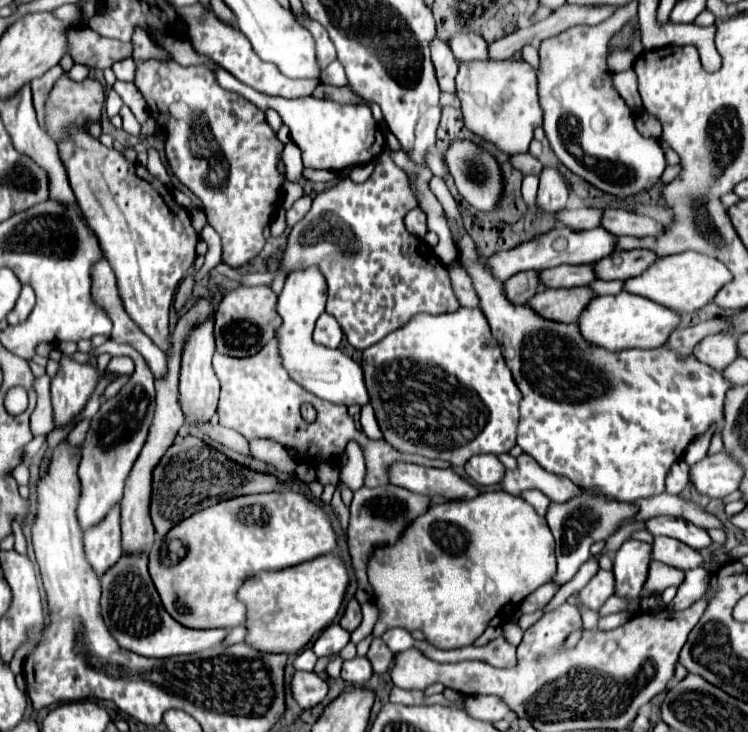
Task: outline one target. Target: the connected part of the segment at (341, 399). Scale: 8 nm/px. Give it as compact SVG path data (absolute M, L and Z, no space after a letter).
M311 267L305 271L291 273L287 277L275 307L277 315L281 317L281 325L275 329L281 365L297 385L301 385L305 391L313 393L323 401L341 403L347 407L355 403L365 405L369 403L369 397L363 385L363 371L359 363L355 363L351 357L347 357L339 349L329 349L313 341L315 321L325 311L325 301L327 301L327 285L319 269Z

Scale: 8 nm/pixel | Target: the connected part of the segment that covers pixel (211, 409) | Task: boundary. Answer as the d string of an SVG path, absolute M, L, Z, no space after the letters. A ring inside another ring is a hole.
M205 321L201 327L193 329L185 341L183 349L183 363L181 363L181 377L179 377L179 403L185 415L187 425L195 425L197 421L207 421L215 415L217 401L219 401L219 381L215 377L211 357L215 351L213 339L213 321Z

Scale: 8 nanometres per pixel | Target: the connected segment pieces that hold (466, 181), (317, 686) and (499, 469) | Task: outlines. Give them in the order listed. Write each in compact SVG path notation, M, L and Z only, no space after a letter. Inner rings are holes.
M457 139L449 147L449 151L445 155L445 163L447 163L449 173L453 175L455 185L457 185L463 199L467 199L477 209L493 209L495 207L495 203L501 197L503 185L501 185L501 169L489 151L479 149L471 141L459 141Z
M295 671L291 679L291 693L293 699L299 703L301 709L311 709L317 703L321 703L327 695L329 687L317 673L307 671Z
M475 455L465 465L465 471L477 485L497 485L505 475L505 465L497 455Z

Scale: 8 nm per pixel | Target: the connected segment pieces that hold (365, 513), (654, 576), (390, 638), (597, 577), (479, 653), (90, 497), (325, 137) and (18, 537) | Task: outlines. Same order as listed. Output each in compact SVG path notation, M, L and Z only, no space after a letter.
M387 485L387 487L361 487L359 491L355 491L353 495L353 503L351 503L351 521L349 521L349 529L347 529L347 545L349 545L349 557L351 557L351 567L355 571L357 577L357 601L365 603L365 601L373 601L373 589L371 583L367 581L367 557L371 553L371 547L379 547L379 545L391 545L395 543L403 529L409 525L409 521L413 521L415 517L423 515L429 509L429 499L425 495L419 493L411 493L403 487L395 487L395 485Z
M651 561L649 575L645 581L645 591L665 591L667 587L679 587L683 579L685 579L683 571L673 569L659 561Z
M395 627L395 629L387 629L383 633L383 641L387 643L387 647L393 651L393 653L399 653L399 651L405 651L405 649L411 649L415 647L415 639L409 631L401 629L401 627Z
M599 569L599 571L591 577L591 581L579 591L579 597L569 597L567 601L569 601L571 605L575 605L575 603L579 601L579 603L583 603L585 607L591 607L591 609L599 611L601 605L613 595L613 585L615 585L615 581L613 581L613 571L603 571L603 569Z
M503 635L489 641L487 645L471 645L461 649L443 651L443 661L467 661L467 659L479 659L493 667L513 667L515 665L515 645L511 645Z
M107 341L99 349L115 349L113 355L129 355L135 361L135 371L131 379L121 387L121 391L103 403L99 411L93 415L91 429L83 441L83 455L79 465L79 479L81 479L81 499L77 507L77 517L87 531L91 525L99 523L109 509L123 499L123 485L135 463L135 457L141 453L143 443L147 439L147 429L151 425L151 417L155 411L155 385L153 373L149 371L147 361L143 361L141 353L135 349L119 349L119 343Z
M211 65L211 69L223 89L243 95L247 101L251 101L259 109L273 107L279 113L281 121L291 131L291 141L301 149L303 165L309 169L327 169L327 171L339 173L345 167L375 161L385 149L385 137L379 131L377 121L371 115L371 109L365 105L339 105L339 103L321 101L315 97L297 97L297 99L271 97L251 89L249 85L243 85L223 67Z
M14 521L12 524L12 531L14 534L14 549L21 554L27 553L27 541L22 532L20 523L18 521Z

